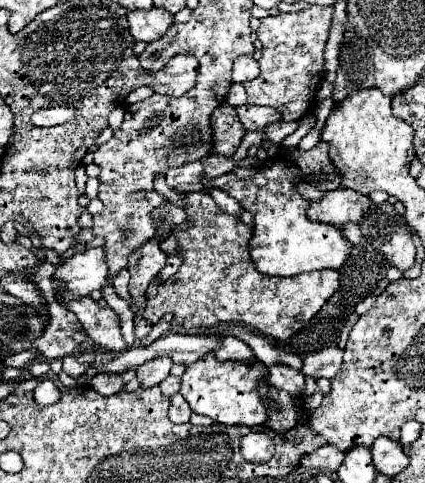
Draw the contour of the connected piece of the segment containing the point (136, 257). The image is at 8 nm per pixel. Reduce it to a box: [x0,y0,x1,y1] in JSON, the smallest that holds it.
[128,235,166,311]

